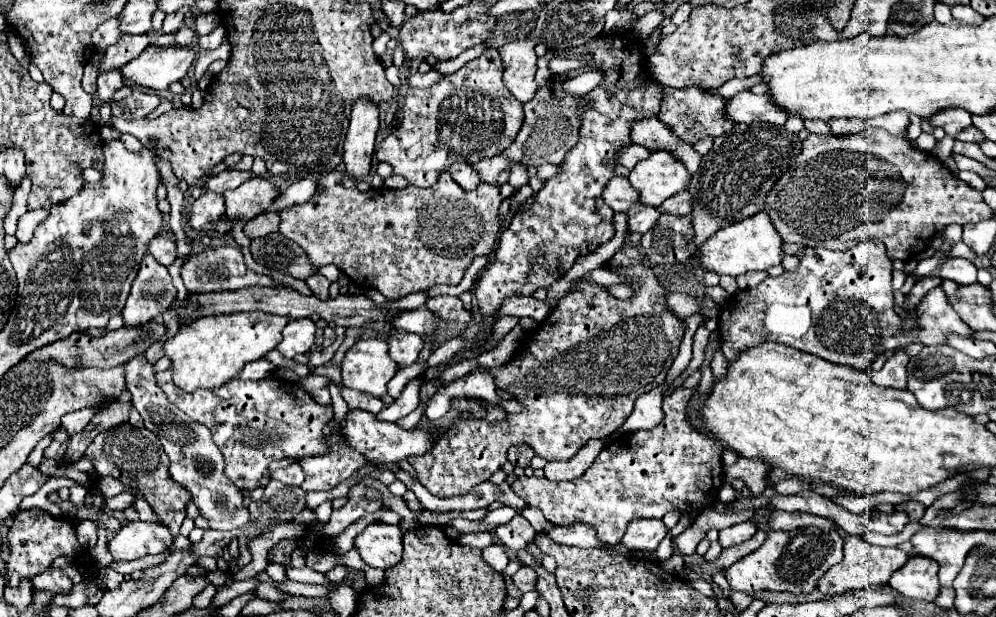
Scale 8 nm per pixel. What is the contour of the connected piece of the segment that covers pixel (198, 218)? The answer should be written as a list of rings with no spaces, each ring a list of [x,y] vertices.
[[[202,193],[194,205],[190,215],[190,227],[202,229],[210,223],[216,223],[224,215],[224,197],[218,193]]]

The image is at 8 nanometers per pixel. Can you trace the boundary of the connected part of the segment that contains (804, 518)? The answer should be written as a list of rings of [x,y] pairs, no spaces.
[[[774,511],[768,519],[772,529],[792,531],[792,529],[804,529],[804,527],[820,527],[824,531],[836,531],[836,523],[812,513],[788,513],[788,511]]]

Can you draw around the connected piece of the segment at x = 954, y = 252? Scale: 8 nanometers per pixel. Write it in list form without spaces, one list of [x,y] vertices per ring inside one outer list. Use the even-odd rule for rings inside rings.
[[[964,241],[954,243],[954,247],[946,253],[946,257],[966,257],[970,261],[976,259],[976,253],[972,253],[972,249],[968,249],[968,245],[964,245]]]

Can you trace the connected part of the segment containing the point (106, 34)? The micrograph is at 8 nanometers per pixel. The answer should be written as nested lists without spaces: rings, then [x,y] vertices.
[[[112,17],[112,21],[106,21],[104,25],[100,25],[94,33],[94,47],[98,51],[104,51],[108,45],[116,43],[118,37],[122,37],[120,31],[120,17]]]

